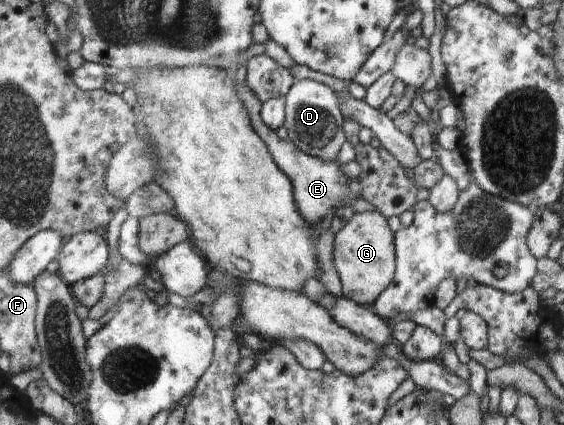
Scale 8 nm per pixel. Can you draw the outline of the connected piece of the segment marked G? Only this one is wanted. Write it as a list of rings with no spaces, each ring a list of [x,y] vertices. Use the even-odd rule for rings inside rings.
[[[378,211],[355,212],[334,237],[333,263],[345,298],[357,305],[374,303],[389,287],[396,271],[393,233],[389,229],[388,219]]]

